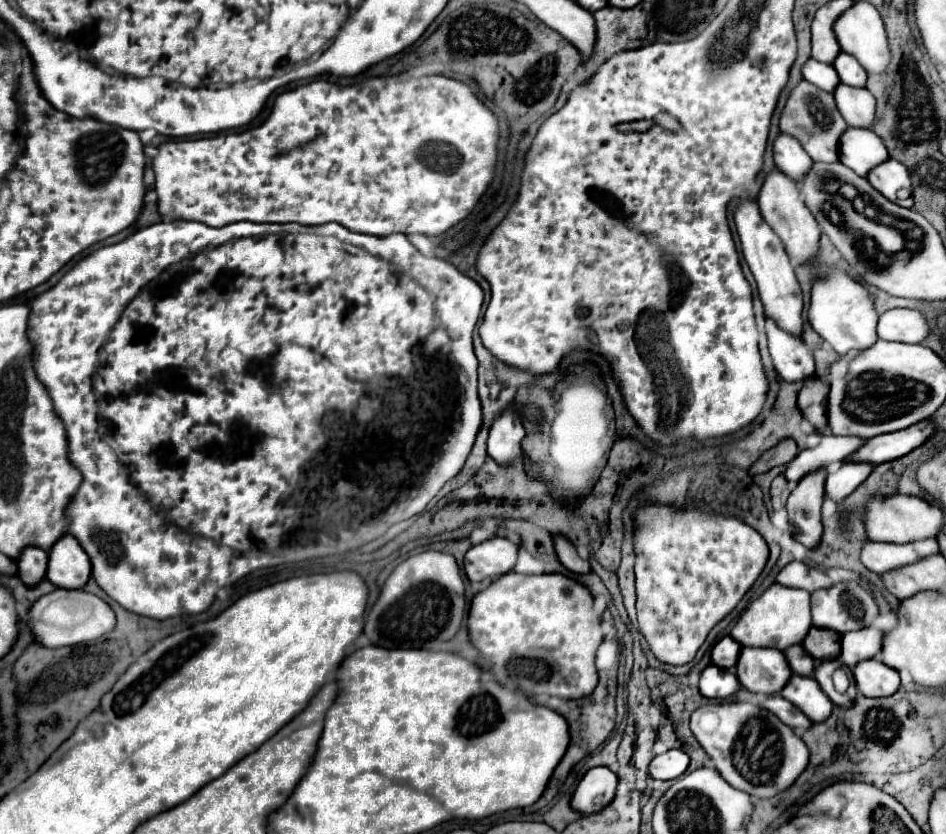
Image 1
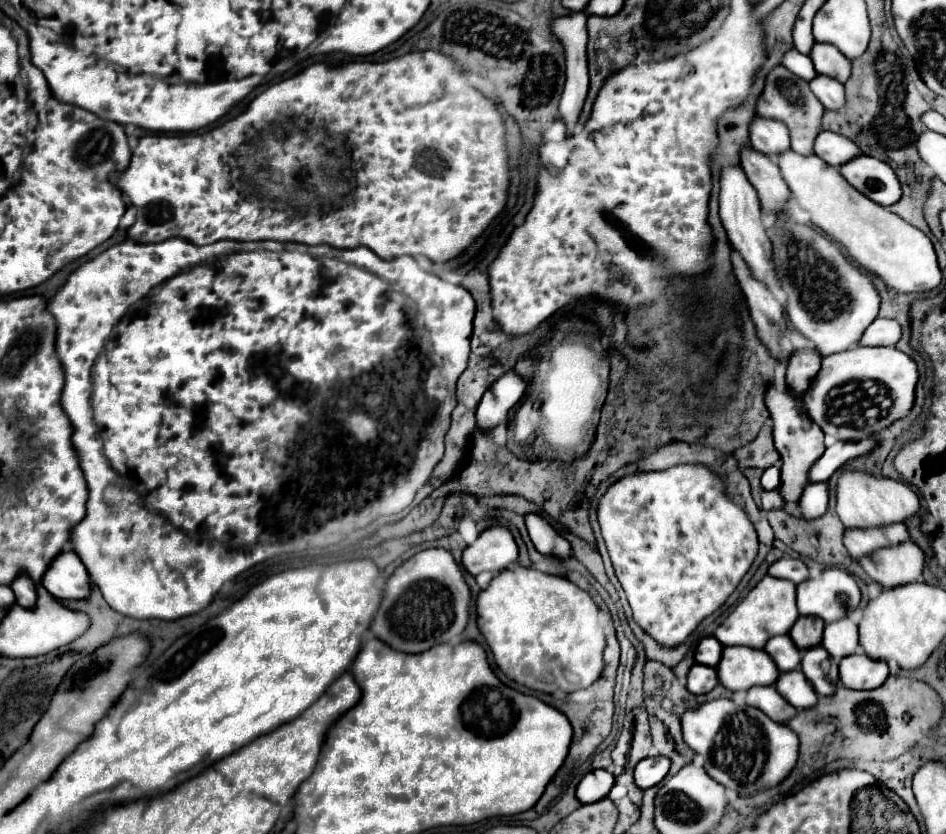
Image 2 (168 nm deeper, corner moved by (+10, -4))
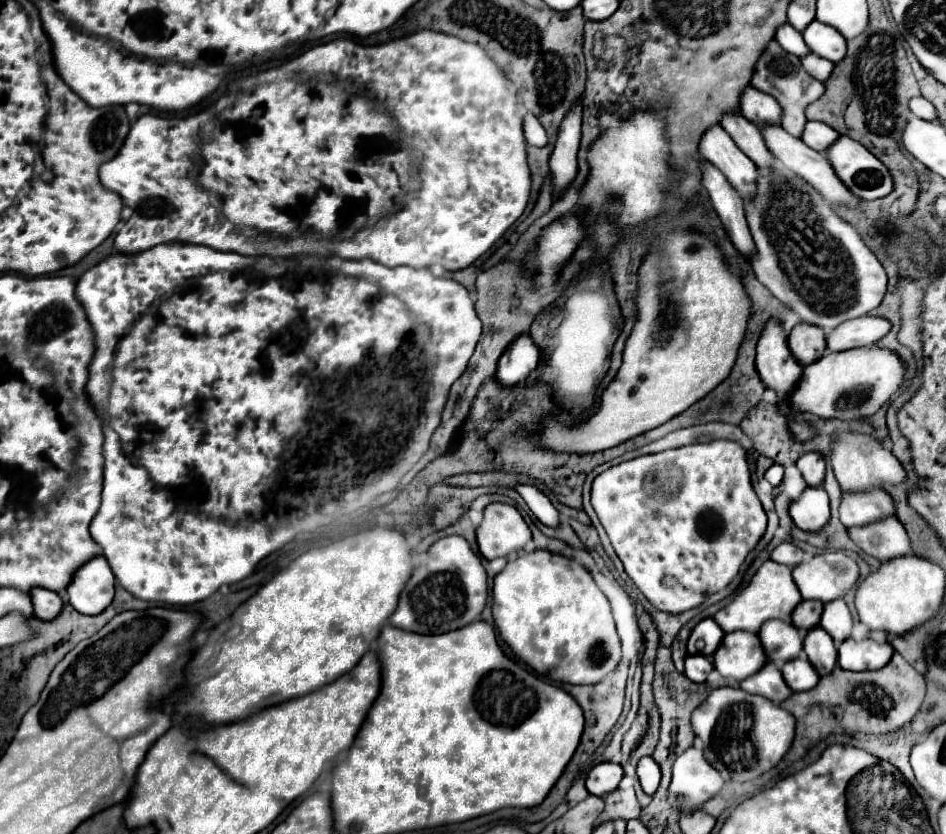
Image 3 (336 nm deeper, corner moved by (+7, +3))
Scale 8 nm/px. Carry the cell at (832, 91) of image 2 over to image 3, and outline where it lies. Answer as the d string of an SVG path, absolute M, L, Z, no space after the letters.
M809 51L809 55L801 57L801 65L803 65L803 69L805 69L809 75L813 75L813 77L819 79L819 81L827 81L827 77L829 77L831 71L833 71L833 63L831 63L831 61L827 61L827 59L823 59L823 57L817 57L817 55L811 53L811 51Z

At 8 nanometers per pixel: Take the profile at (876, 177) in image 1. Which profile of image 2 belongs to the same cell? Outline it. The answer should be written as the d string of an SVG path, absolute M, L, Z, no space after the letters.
M858 156L840 166L840 172L854 188L858 188L858 192L870 196L870 200L882 206L892 206L902 196L894 170L886 162L874 160L872 156Z

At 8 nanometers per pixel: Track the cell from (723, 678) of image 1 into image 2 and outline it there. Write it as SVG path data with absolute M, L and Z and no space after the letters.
M694 664L688 672L688 690L692 694L708 694L718 684L718 674L714 668L704 664Z

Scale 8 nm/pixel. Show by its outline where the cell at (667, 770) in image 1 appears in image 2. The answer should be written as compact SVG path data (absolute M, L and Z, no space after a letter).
M666 756L646 758L636 766L634 778L636 778L636 784L642 790L646 790L646 788L652 788L658 782L662 782L664 776L668 774L668 770L670 770L670 760L666 760Z

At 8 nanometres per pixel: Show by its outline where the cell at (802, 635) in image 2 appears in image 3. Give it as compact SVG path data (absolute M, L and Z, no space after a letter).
M801 601L791 615L793 625L803 631L809 631L809 629L813 629L813 625L819 625L821 611L823 611L821 601Z

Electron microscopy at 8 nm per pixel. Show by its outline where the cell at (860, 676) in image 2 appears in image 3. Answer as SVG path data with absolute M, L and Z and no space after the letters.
M845 639L839 647L837 663L849 671L873 671L889 663L893 647L889 643L877 643L873 639Z

